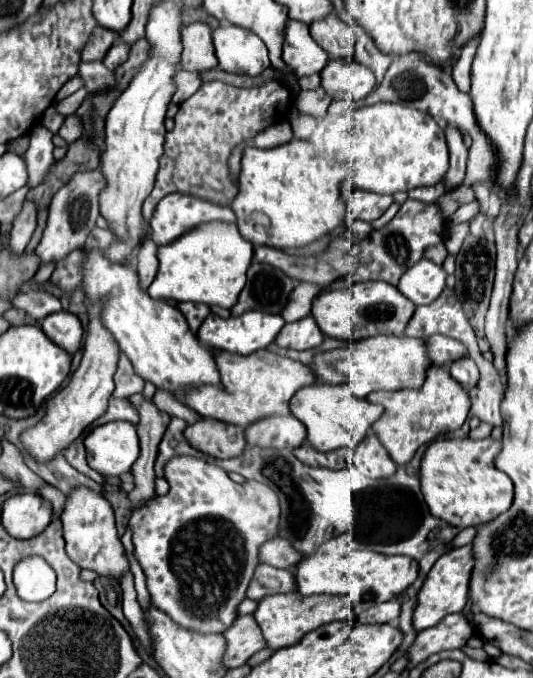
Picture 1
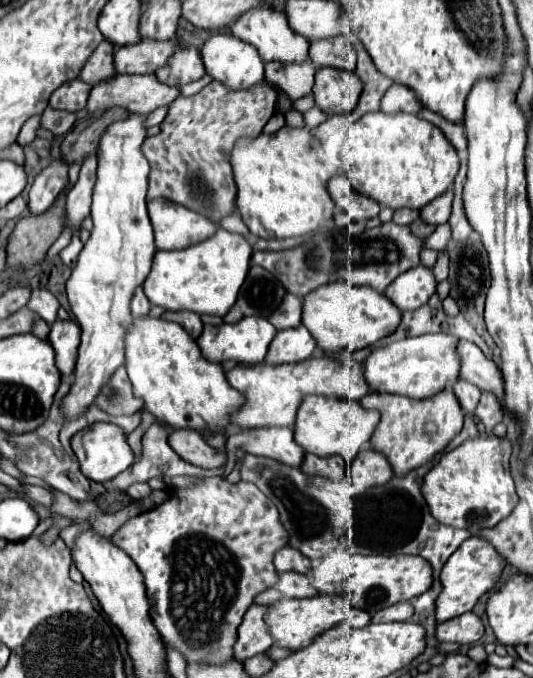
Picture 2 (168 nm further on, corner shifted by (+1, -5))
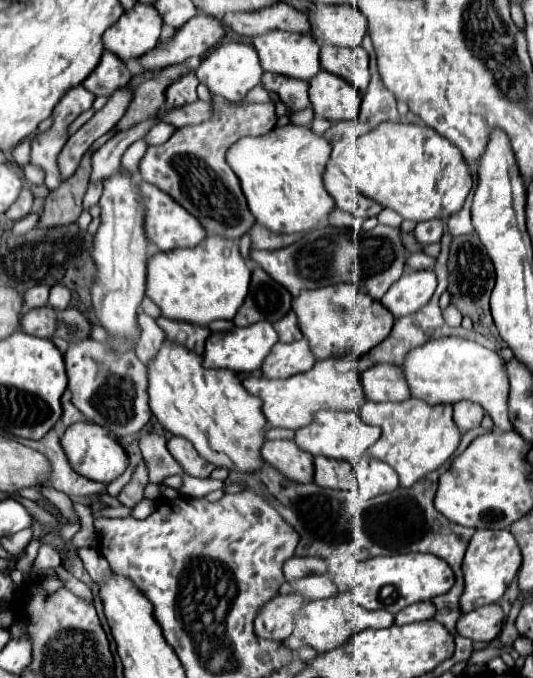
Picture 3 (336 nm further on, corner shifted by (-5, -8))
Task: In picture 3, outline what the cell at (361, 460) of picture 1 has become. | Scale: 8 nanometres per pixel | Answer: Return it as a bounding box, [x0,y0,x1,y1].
[355,456,399,498]

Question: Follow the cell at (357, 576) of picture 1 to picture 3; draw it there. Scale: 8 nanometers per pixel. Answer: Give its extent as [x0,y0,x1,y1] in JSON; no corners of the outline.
[335,552,455,614]

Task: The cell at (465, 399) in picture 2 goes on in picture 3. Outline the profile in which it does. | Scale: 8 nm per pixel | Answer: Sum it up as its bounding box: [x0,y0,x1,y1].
[453,402,485,432]

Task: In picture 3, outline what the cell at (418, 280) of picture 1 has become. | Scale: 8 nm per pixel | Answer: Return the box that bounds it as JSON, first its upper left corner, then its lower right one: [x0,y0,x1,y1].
[381,270,437,318]

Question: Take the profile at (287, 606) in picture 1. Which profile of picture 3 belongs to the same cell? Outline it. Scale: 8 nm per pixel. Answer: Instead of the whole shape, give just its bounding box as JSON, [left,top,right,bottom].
[295,594,395,652]

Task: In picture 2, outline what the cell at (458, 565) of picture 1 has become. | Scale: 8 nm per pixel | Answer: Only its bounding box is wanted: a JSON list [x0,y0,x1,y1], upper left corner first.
[435,537,505,623]

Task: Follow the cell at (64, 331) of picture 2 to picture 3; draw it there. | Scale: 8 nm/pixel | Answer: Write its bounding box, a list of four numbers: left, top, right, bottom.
[63,340,149,438]

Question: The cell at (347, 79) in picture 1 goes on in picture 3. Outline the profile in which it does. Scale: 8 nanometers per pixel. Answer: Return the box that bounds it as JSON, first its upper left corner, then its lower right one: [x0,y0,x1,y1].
[309,70,361,122]

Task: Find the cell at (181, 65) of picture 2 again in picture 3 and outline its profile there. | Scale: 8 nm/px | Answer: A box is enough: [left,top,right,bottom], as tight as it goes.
[167,72,197,108]

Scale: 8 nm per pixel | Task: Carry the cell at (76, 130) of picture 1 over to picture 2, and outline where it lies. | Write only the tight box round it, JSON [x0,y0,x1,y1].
[87,75,179,119]

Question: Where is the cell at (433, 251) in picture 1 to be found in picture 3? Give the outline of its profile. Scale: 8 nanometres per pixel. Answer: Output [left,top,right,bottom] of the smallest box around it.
[405,252,435,270]

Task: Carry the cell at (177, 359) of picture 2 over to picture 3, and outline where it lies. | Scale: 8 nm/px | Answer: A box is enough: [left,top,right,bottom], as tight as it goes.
[147,340,267,472]

